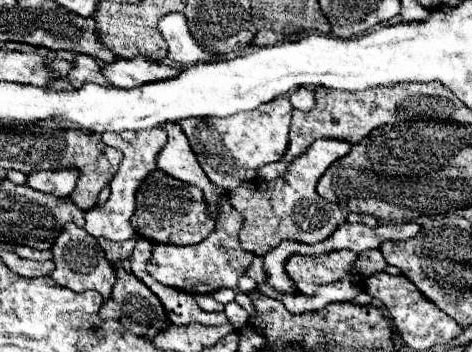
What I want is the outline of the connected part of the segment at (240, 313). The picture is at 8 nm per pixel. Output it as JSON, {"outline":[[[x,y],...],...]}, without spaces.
{"outline":[[[234,301],[226,305],[224,313],[226,313],[226,317],[228,317],[228,321],[230,321],[230,325],[234,329],[242,329],[248,323],[248,313],[238,303],[234,303]]]}

